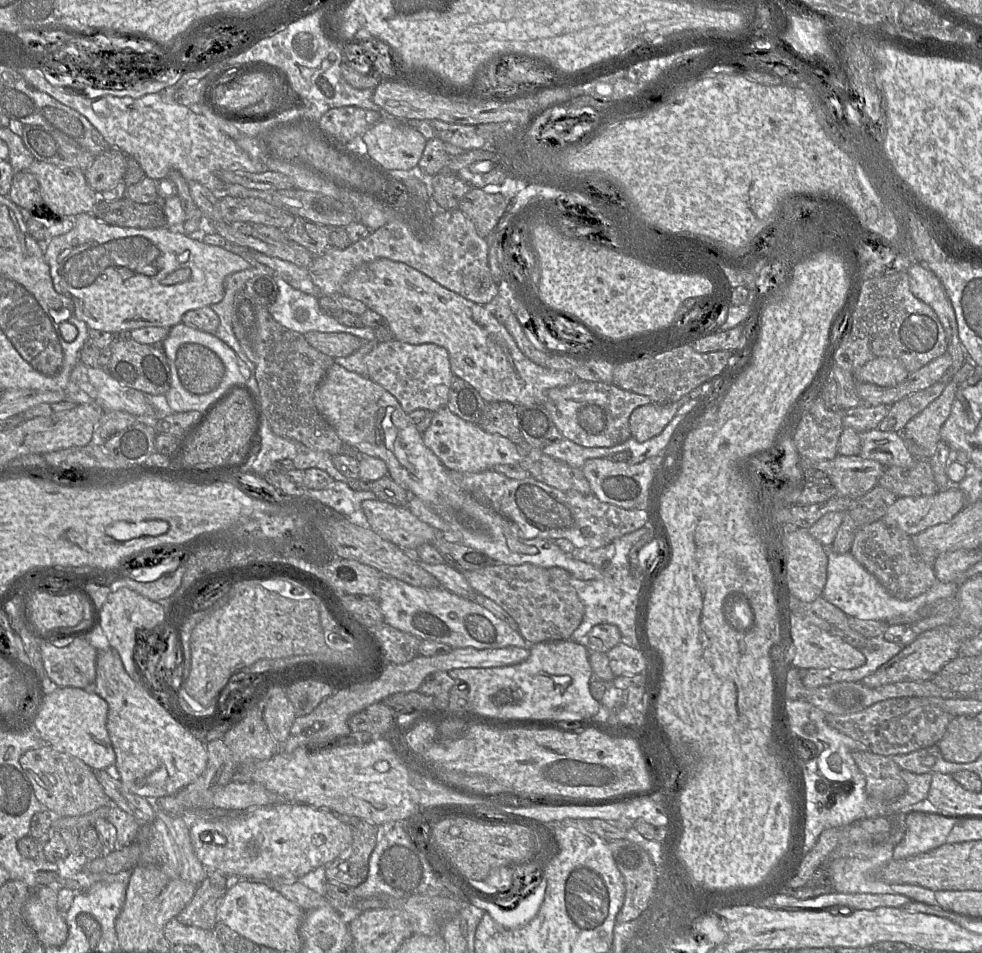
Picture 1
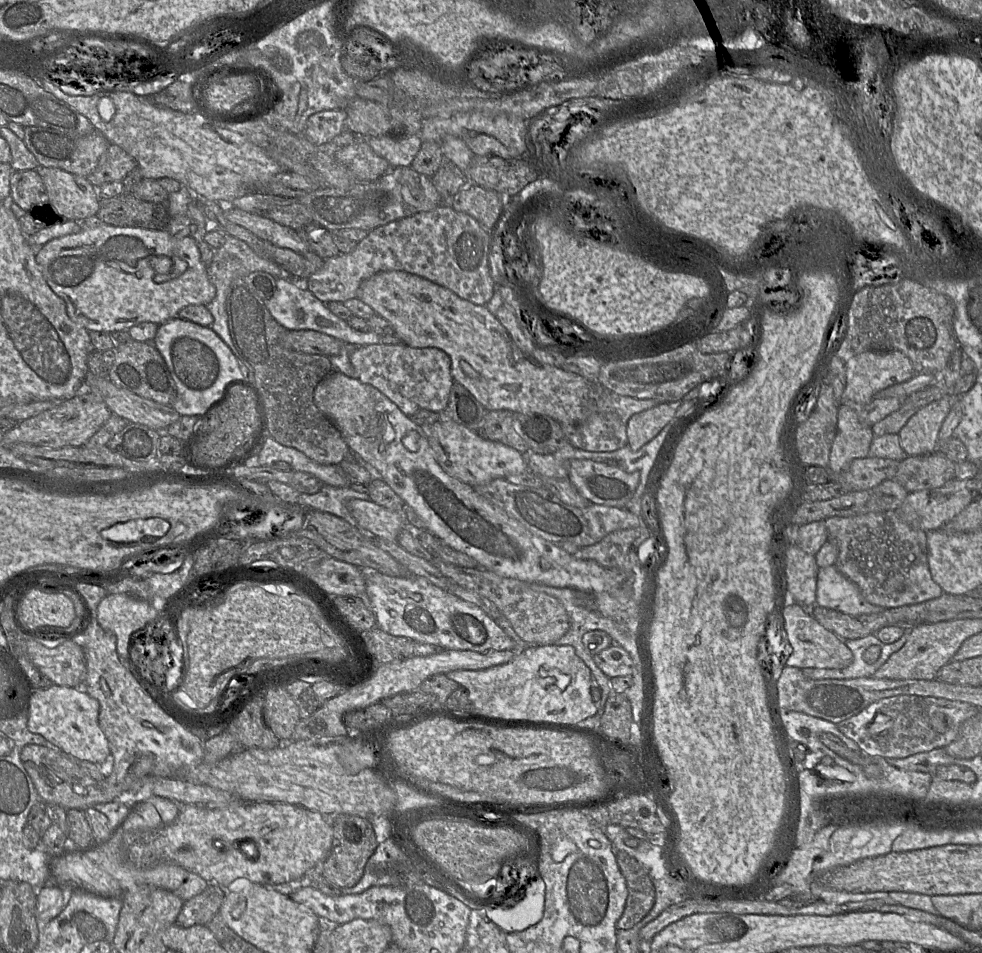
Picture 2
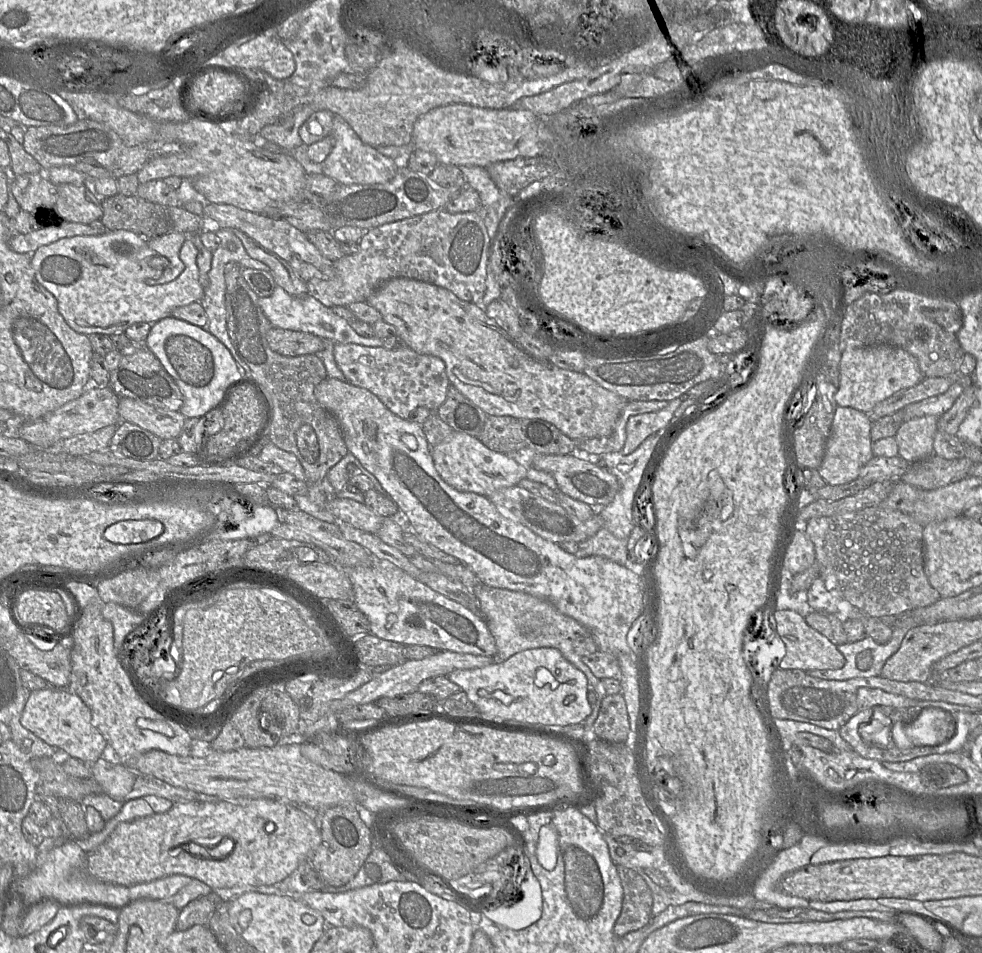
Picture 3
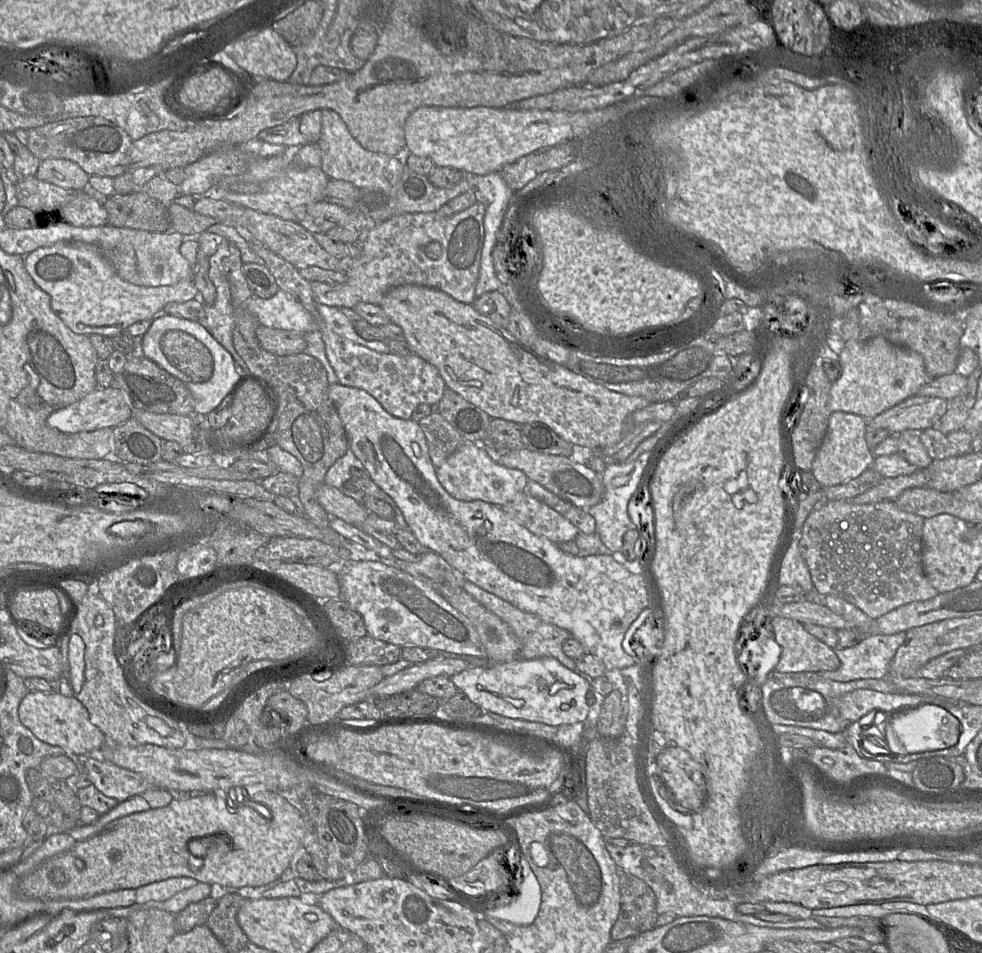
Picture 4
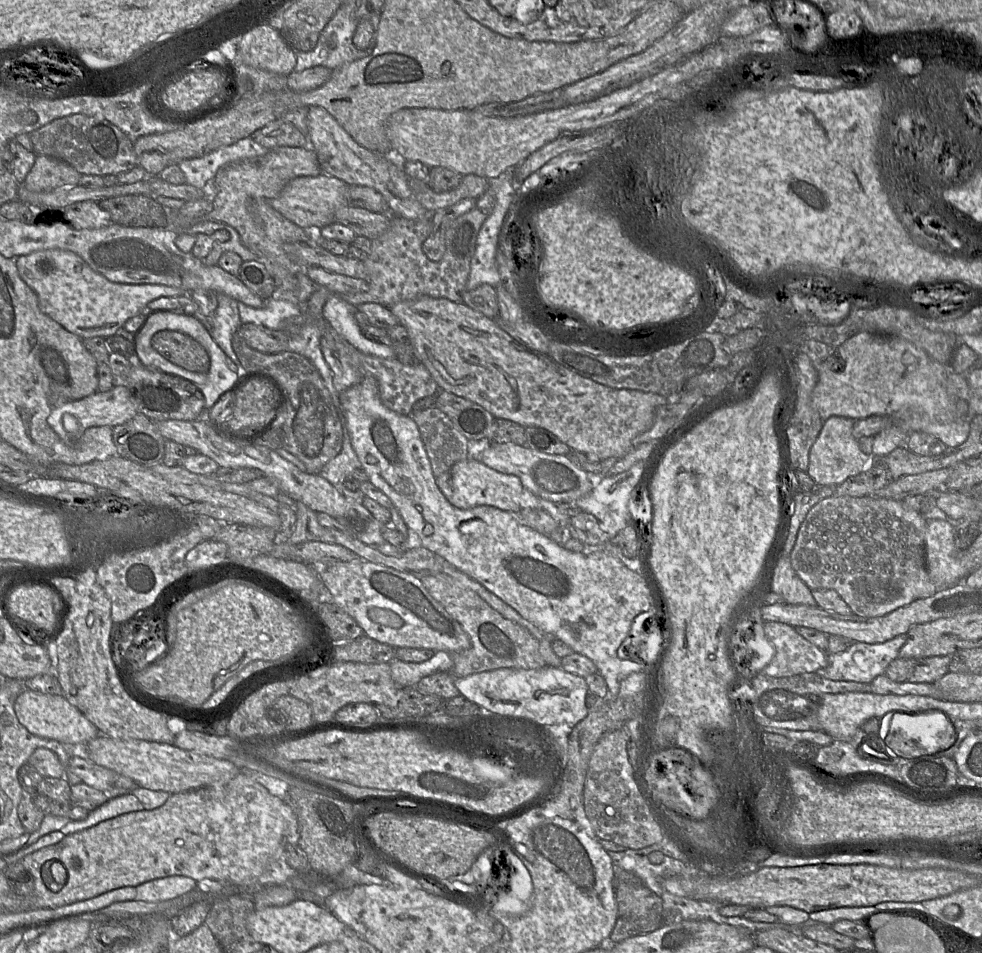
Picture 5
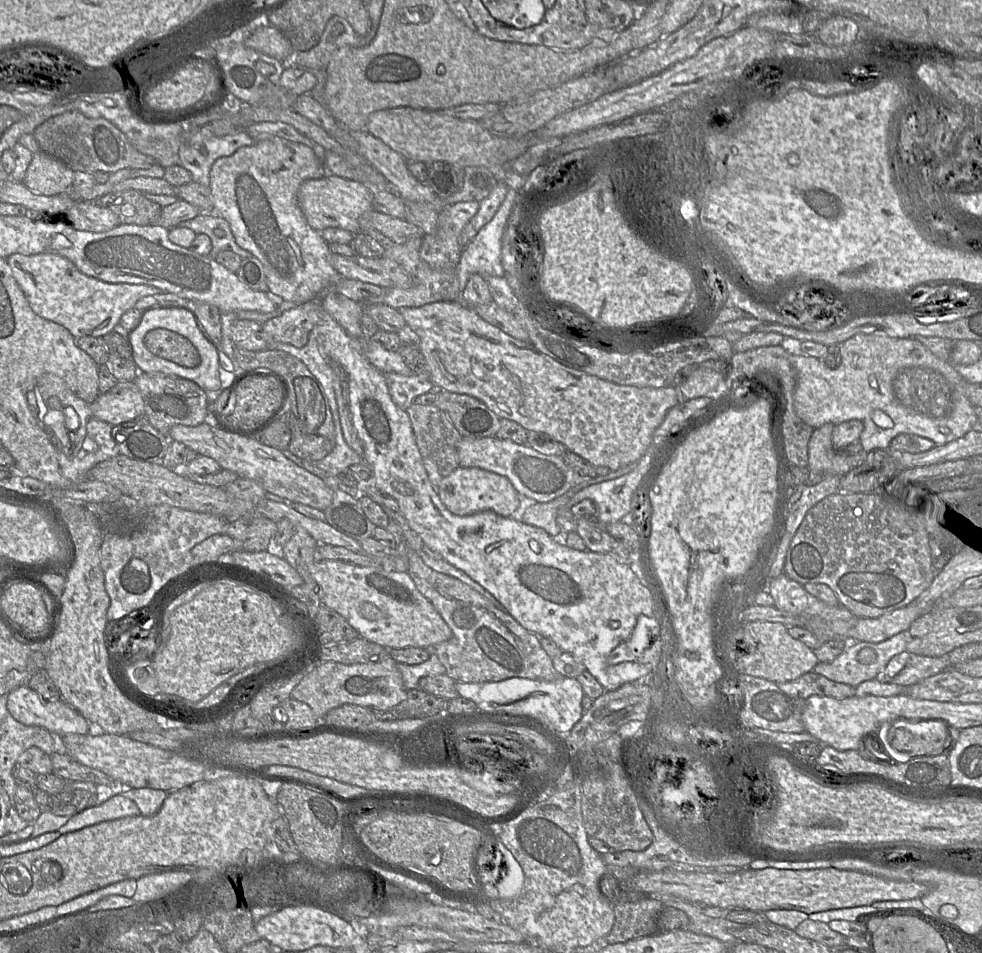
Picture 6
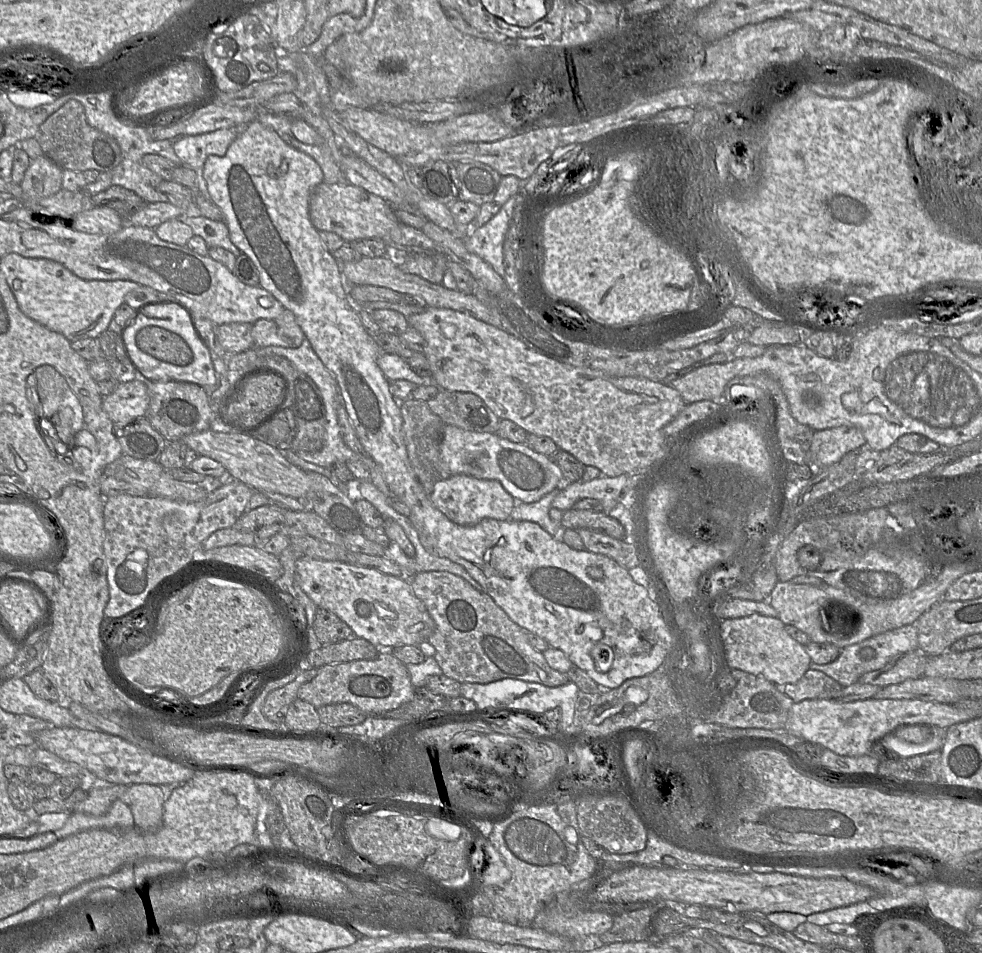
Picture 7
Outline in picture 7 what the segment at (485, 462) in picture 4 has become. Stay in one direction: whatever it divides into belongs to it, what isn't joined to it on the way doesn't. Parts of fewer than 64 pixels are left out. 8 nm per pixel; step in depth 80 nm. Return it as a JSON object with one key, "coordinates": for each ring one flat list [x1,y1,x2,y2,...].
{"coordinates":[[452,475,437,483,429,498,450,521,460,526,472,526,484,519,508,520,518,503,497,480,477,479,466,475]]}

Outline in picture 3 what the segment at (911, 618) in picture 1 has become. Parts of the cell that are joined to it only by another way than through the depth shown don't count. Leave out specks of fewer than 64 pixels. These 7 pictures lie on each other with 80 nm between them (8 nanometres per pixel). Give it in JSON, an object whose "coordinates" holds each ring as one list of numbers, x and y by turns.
{"coordinates":[[820,577,815,578,809,587,806,603,813,611,832,614,843,623,850,619,852,610,862,612,847,600,828,591]]}

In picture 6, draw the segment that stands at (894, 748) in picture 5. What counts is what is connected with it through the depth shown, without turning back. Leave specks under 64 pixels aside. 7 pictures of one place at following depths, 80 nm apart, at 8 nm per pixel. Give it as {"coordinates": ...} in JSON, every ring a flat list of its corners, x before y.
{"coordinates":[[898,717,890,721,889,726,883,724,880,727,877,731,877,740,870,743,870,750,873,745,878,745,894,762,906,763,915,757,941,755,945,749,950,749,955,744,954,727,943,720,927,720,911,723]]}

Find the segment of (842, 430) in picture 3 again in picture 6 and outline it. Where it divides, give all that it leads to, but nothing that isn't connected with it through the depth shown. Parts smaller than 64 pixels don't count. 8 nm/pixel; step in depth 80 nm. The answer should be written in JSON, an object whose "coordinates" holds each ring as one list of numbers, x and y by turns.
{"coordinates":[[827,423,814,429,808,444,808,469,811,475,836,474,844,476,853,468,861,465,869,453,849,454,836,451,832,444,835,424]]}

